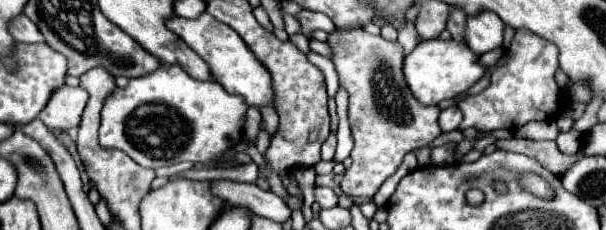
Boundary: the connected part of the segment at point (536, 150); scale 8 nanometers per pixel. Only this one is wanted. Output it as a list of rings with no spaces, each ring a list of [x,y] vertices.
[[[509,138],[509,140],[499,140],[497,146],[501,150],[531,156],[531,158],[539,160],[547,170],[551,170],[557,176],[563,176],[563,172],[567,172],[567,168],[571,168],[571,164],[575,164],[575,160],[579,160],[579,156],[585,156],[583,150],[579,150],[575,156],[563,156],[555,142],[535,142],[535,140]]]

